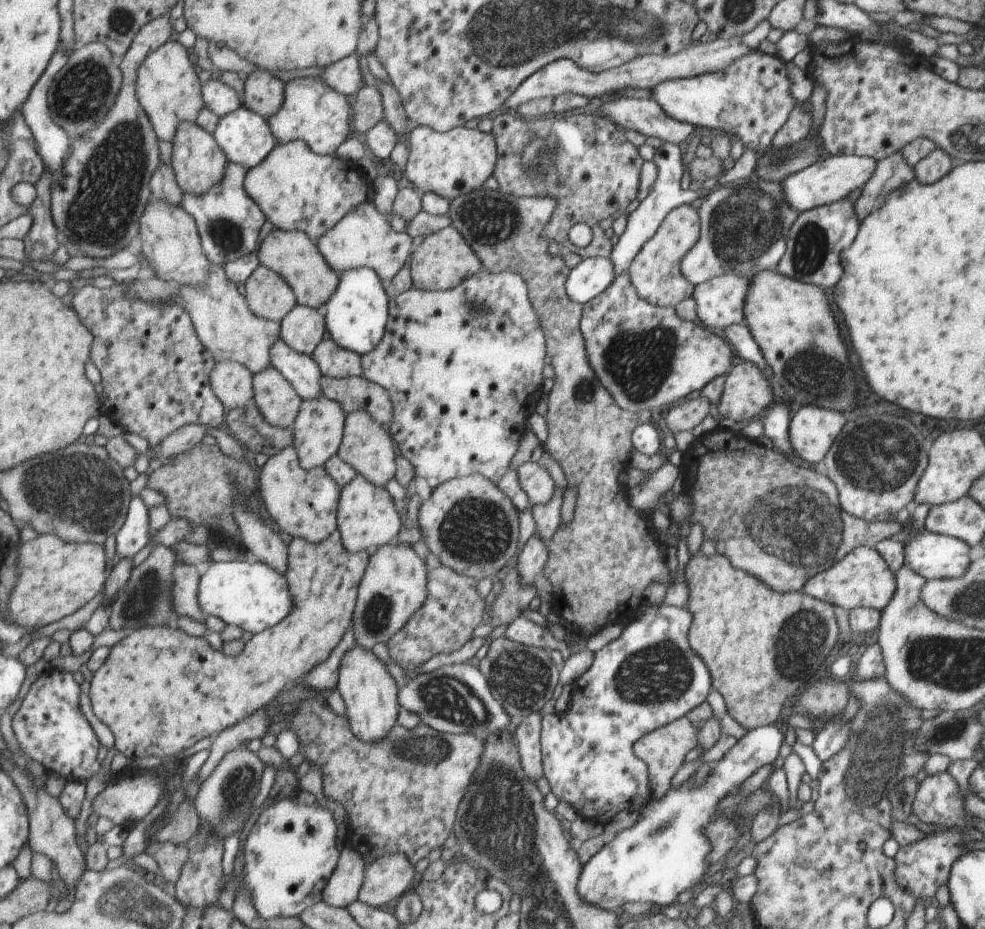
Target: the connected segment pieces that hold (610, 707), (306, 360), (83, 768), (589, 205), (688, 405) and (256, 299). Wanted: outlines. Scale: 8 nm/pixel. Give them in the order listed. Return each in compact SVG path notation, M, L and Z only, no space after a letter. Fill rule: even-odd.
M660 606L655 609L648 609L640 618L628 622L621 636L610 644L606 644L602 650L595 653L592 666L587 672L584 672L575 683L572 685L573 704L568 710L563 711L560 716L551 716L544 719L544 731L542 732L542 759L544 761L544 776L550 783L551 792L556 795L559 801L567 802L572 805L574 811L581 818L598 821L603 826L606 822L612 821L612 816L616 816L618 812L635 812L652 800L652 788L648 781L647 767L644 762L641 762L634 754L632 746L649 734L651 731L674 723L677 719L685 717L694 708L704 703L708 698L708 692L712 688L712 676L702 661L702 658L690 647L689 631L693 622L693 615L689 610L684 608L676 608L674 606Z
M280 338L273 347L272 359L274 366L288 378L304 402L326 396L322 385L325 375L312 355L297 352Z
M50 669L44 672L31 686L28 696L13 718L13 729L23 752L30 759L44 765L46 769L55 770L68 780L90 780L102 768L102 764L98 761L98 752L100 752L101 747L100 740L98 740L98 734L92 728L90 720L82 712L80 696L82 696L82 684L76 682L74 672Z
M498 112L492 120L494 121L492 134L496 138L498 153L493 176L500 185L498 190L506 194L516 194L518 197L550 197L557 201L554 214L541 231L543 242L553 239L565 247L566 253L576 253L582 259L609 258L614 244L608 231L600 228L600 222L608 216L612 217L612 214L618 210L626 210L630 202L638 196L640 168L644 164L644 158L640 156L638 148L628 142L624 134L625 130L597 113L572 114L564 118L551 112L548 115L526 119ZM578 223L587 224L594 233L592 242L586 248L576 247L568 237L570 229Z
M703 395L700 398L688 397L670 408L666 414L666 426L670 433L675 434L682 430L693 430L708 416L710 402Z
M262 265L247 283L249 306L257 316L283 323L299 306L293 286L273 269Z

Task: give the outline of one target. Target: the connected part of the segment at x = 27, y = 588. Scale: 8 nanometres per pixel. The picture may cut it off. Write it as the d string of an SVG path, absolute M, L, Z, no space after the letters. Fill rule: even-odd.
M40 534L34 540L25 542L19 550L18 570L20 575L8 603L9 614L6 614L10 617L11 623L7 622L7 624L21 626L28 631L64 620L66 616L72 616L74 612L78 612L86 604L90 604L109 583L109 578L106 577L108 554L103 545L75 543L57 535Z

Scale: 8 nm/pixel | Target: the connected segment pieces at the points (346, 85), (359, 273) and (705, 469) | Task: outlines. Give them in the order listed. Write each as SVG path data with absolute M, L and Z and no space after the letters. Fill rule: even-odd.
M356 53L338 63L322 69L323 72L320 79L348 97L352 95L356 97L358 92L366 85L360 73L358 56Z
M361 267L342 274L343 280L337 294L326 306L325 314L329 332L343 348L362 356L374 351L381 344L388 321L388 298L377 273Z
M718 427L717 431L710 432L696 440L692 448L685 452L684 461L684 478L687 479L684 492L688 496L692 496L695 502L694 517L690 523L699 523L704 529L704 540L714 541L717 548L717 555L726 556L726 559L731 562L734 569L741 569L743 572L764 581L770 588L774 588L777 592L786 593L793 591L801 591L806 582L813 578L821 571L826 571L833 565L836 565L841 559L844 559L854 548L860 546L876 547L876 544L882 540L890 538L890 536L901 531L902 527L897 524L897 521L873 521L869 522L846 513L839 504L839 493L834 482L826 475L825 471L812 470L812 468L801 468L802 464L794 464L788 460L782 453L775 451L774 448L766 448L766 444L762 444L762 440L751 439L742 432L733 432L726 428Z

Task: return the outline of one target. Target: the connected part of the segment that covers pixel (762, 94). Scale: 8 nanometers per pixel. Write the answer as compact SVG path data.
M757 51L732 63L724 71L686 79L666 80L650 89L651 99L656 101L673 120L699 126L710 133L720 130L720 132L726 132L728 136L737 134L742 139L744 147L750 147L760 155L773 148L775 136L786 124L796 106L797 98L792 97L789 92L786 65L779 56L770 56Z

